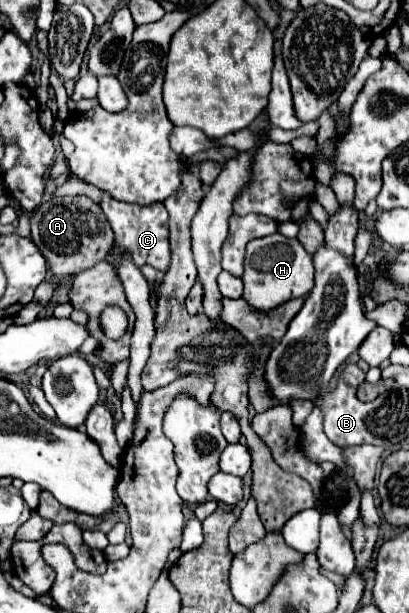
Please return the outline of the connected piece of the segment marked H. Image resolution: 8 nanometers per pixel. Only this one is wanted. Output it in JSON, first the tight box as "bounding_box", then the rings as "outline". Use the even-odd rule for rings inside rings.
{"bounding_box":[241,234,313,310],"outline":[[[281,234],[257,238],[247,244],[241,280],[245,284],[243,298],[257,310],[271,310],[287,300],[305,296],[313,288],[313,260],[297,238],[285,238]]]}

